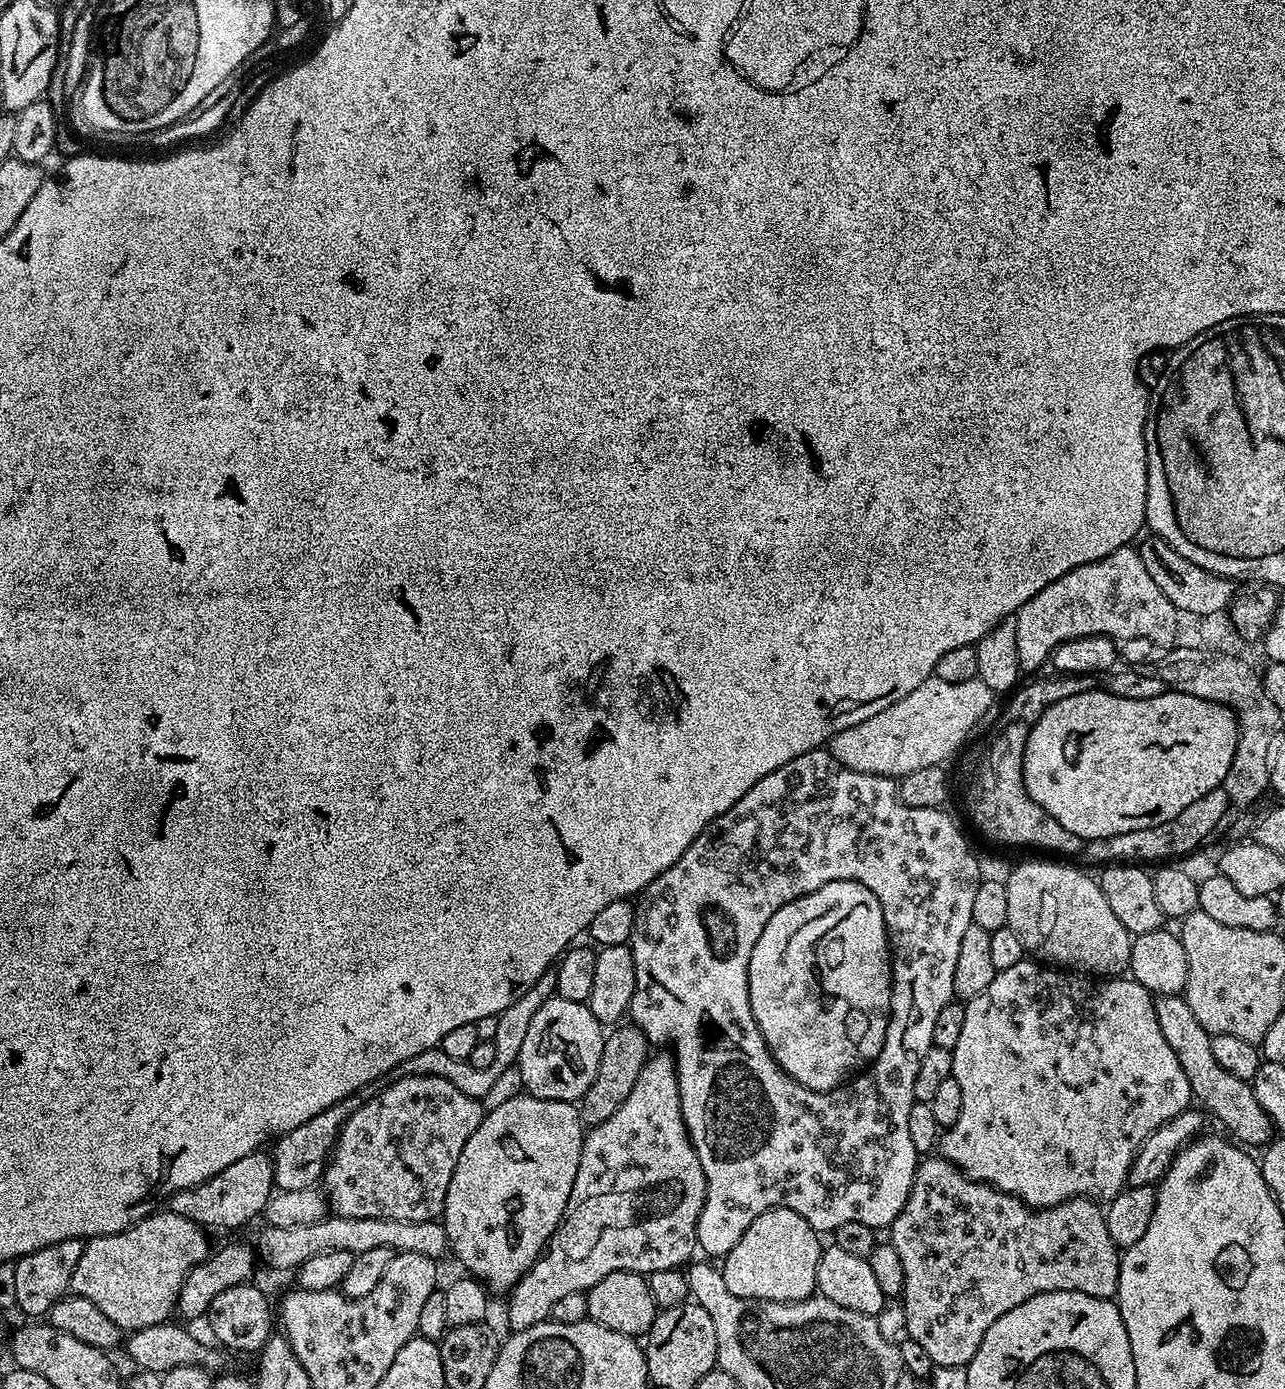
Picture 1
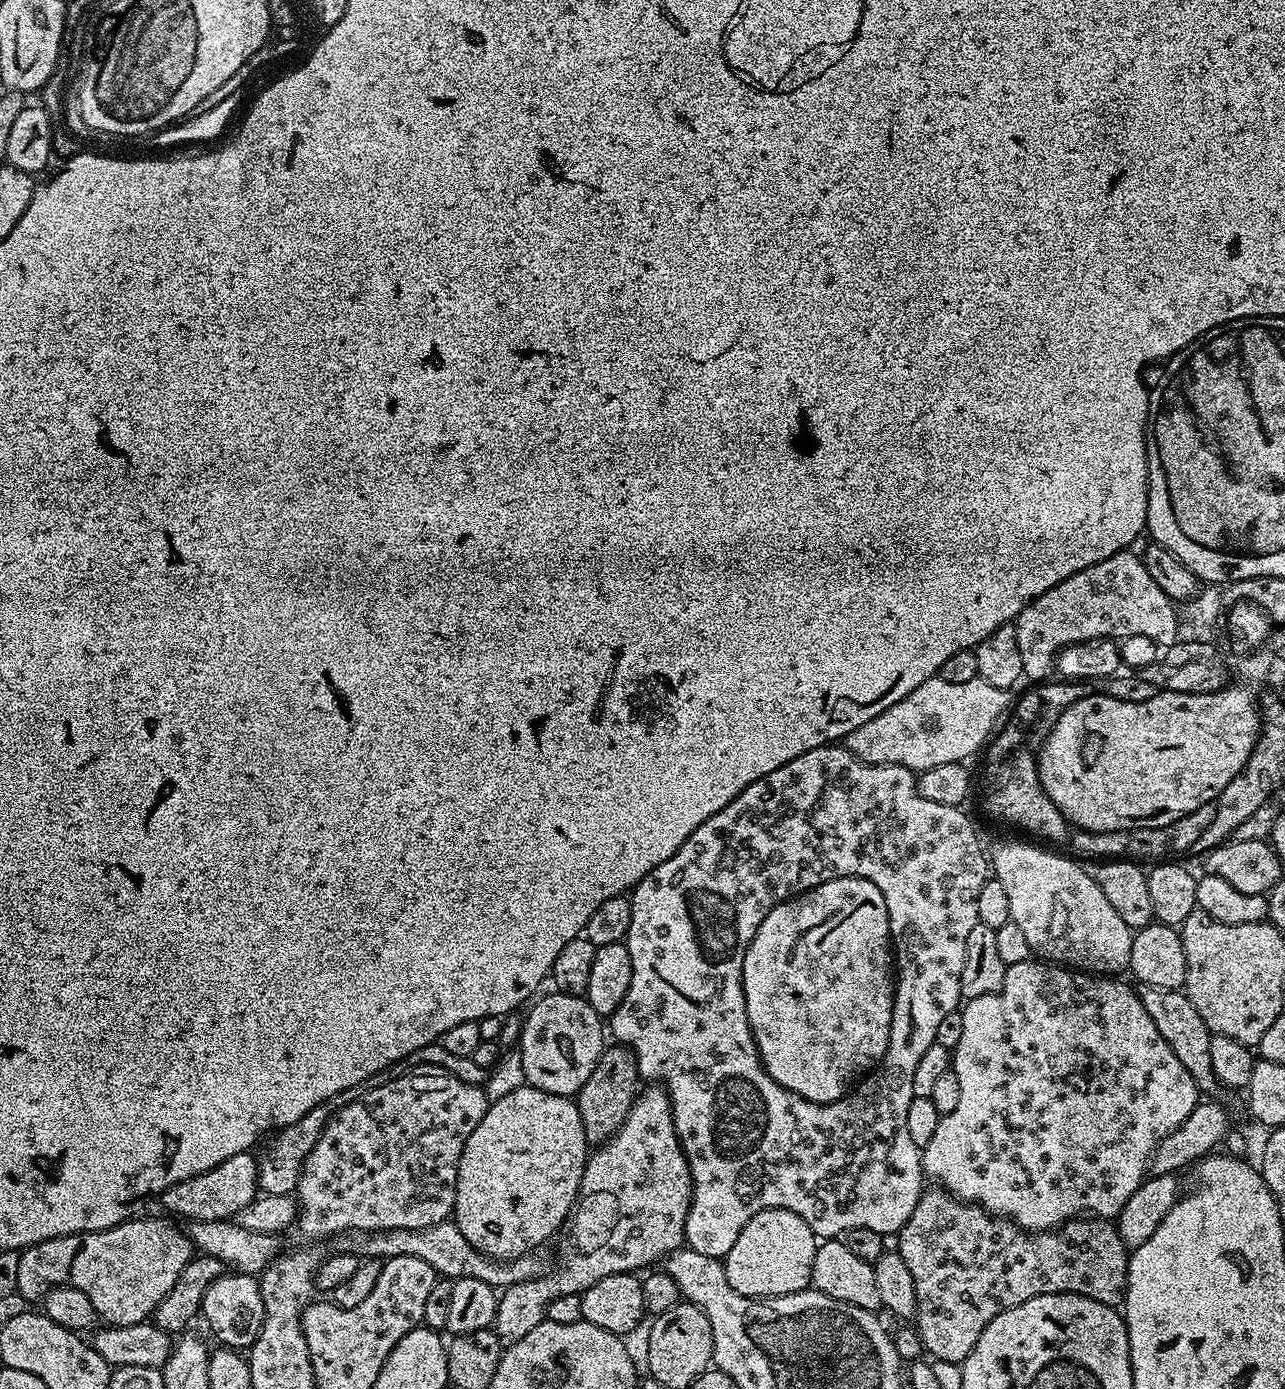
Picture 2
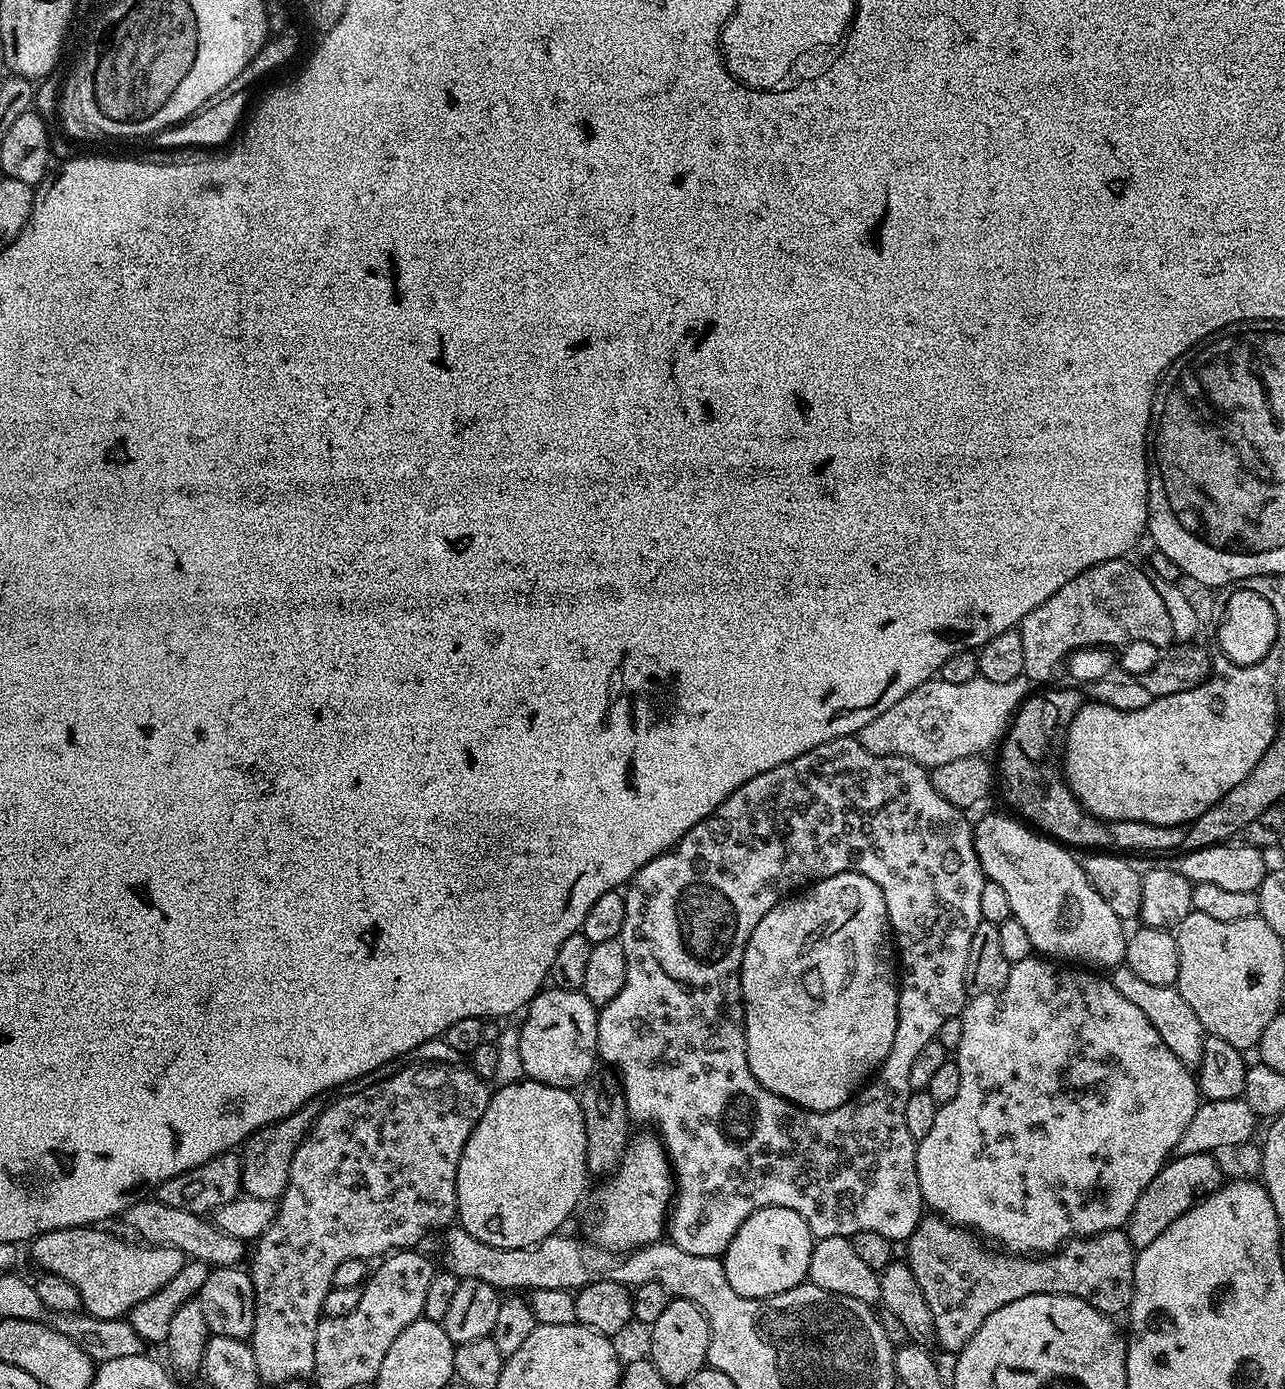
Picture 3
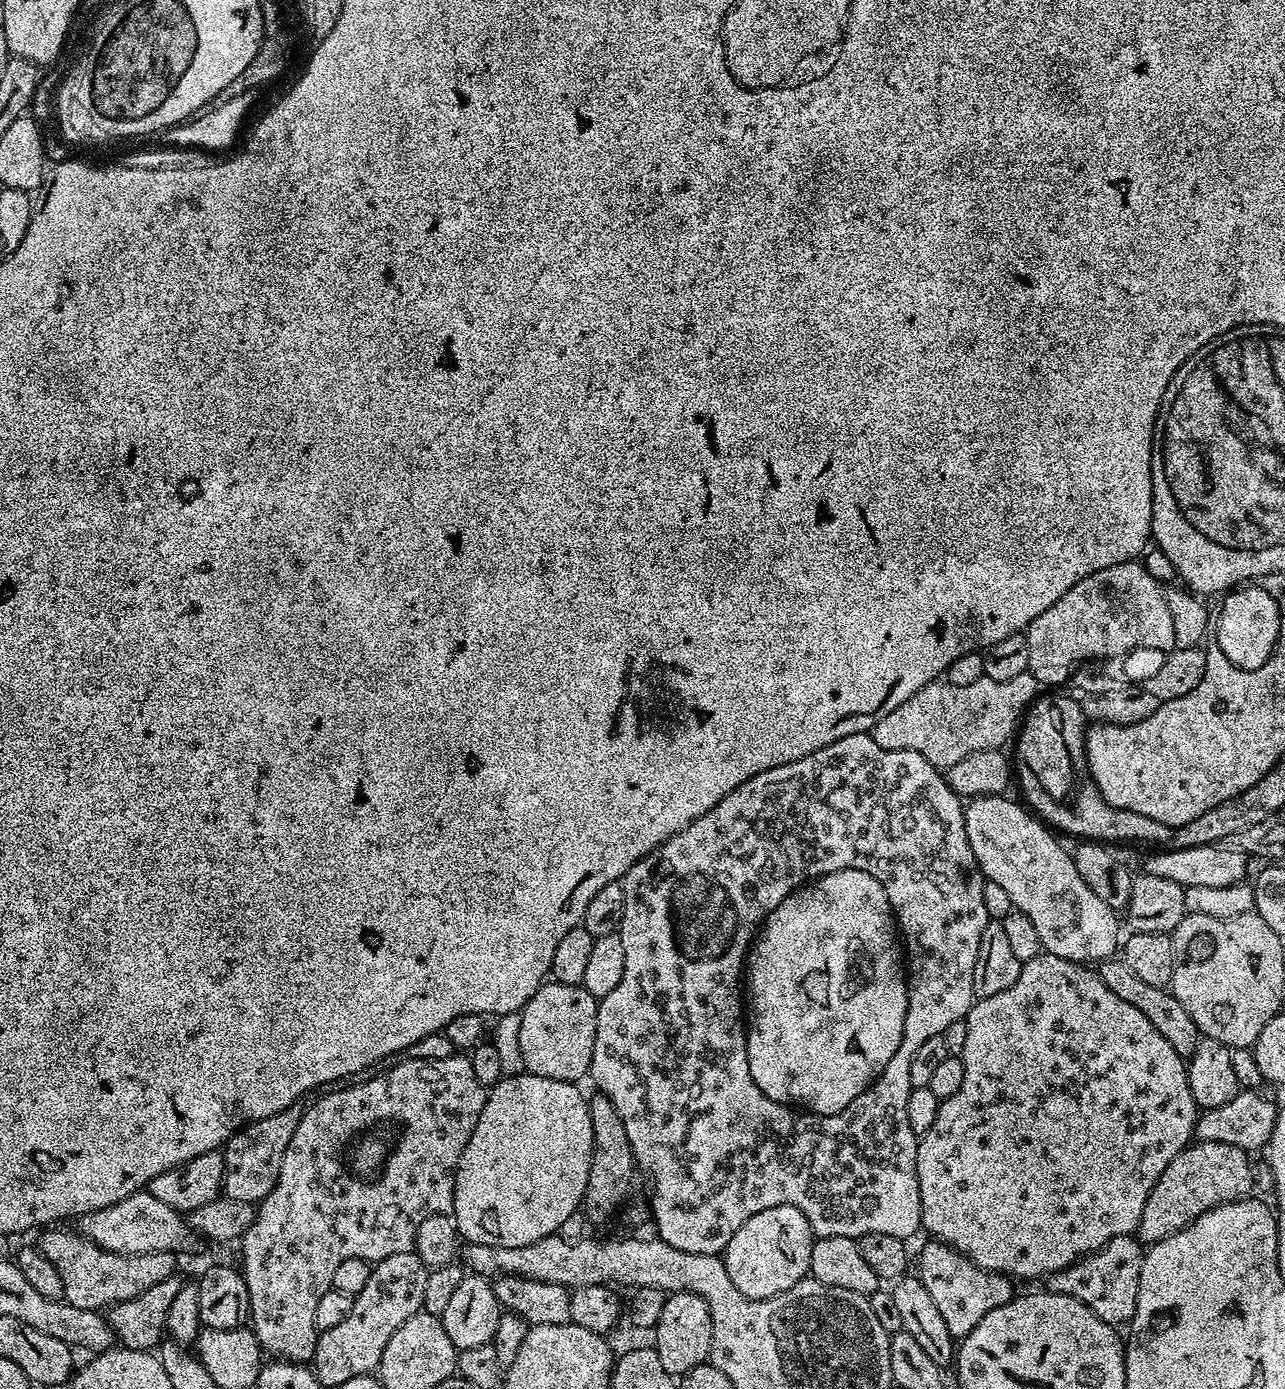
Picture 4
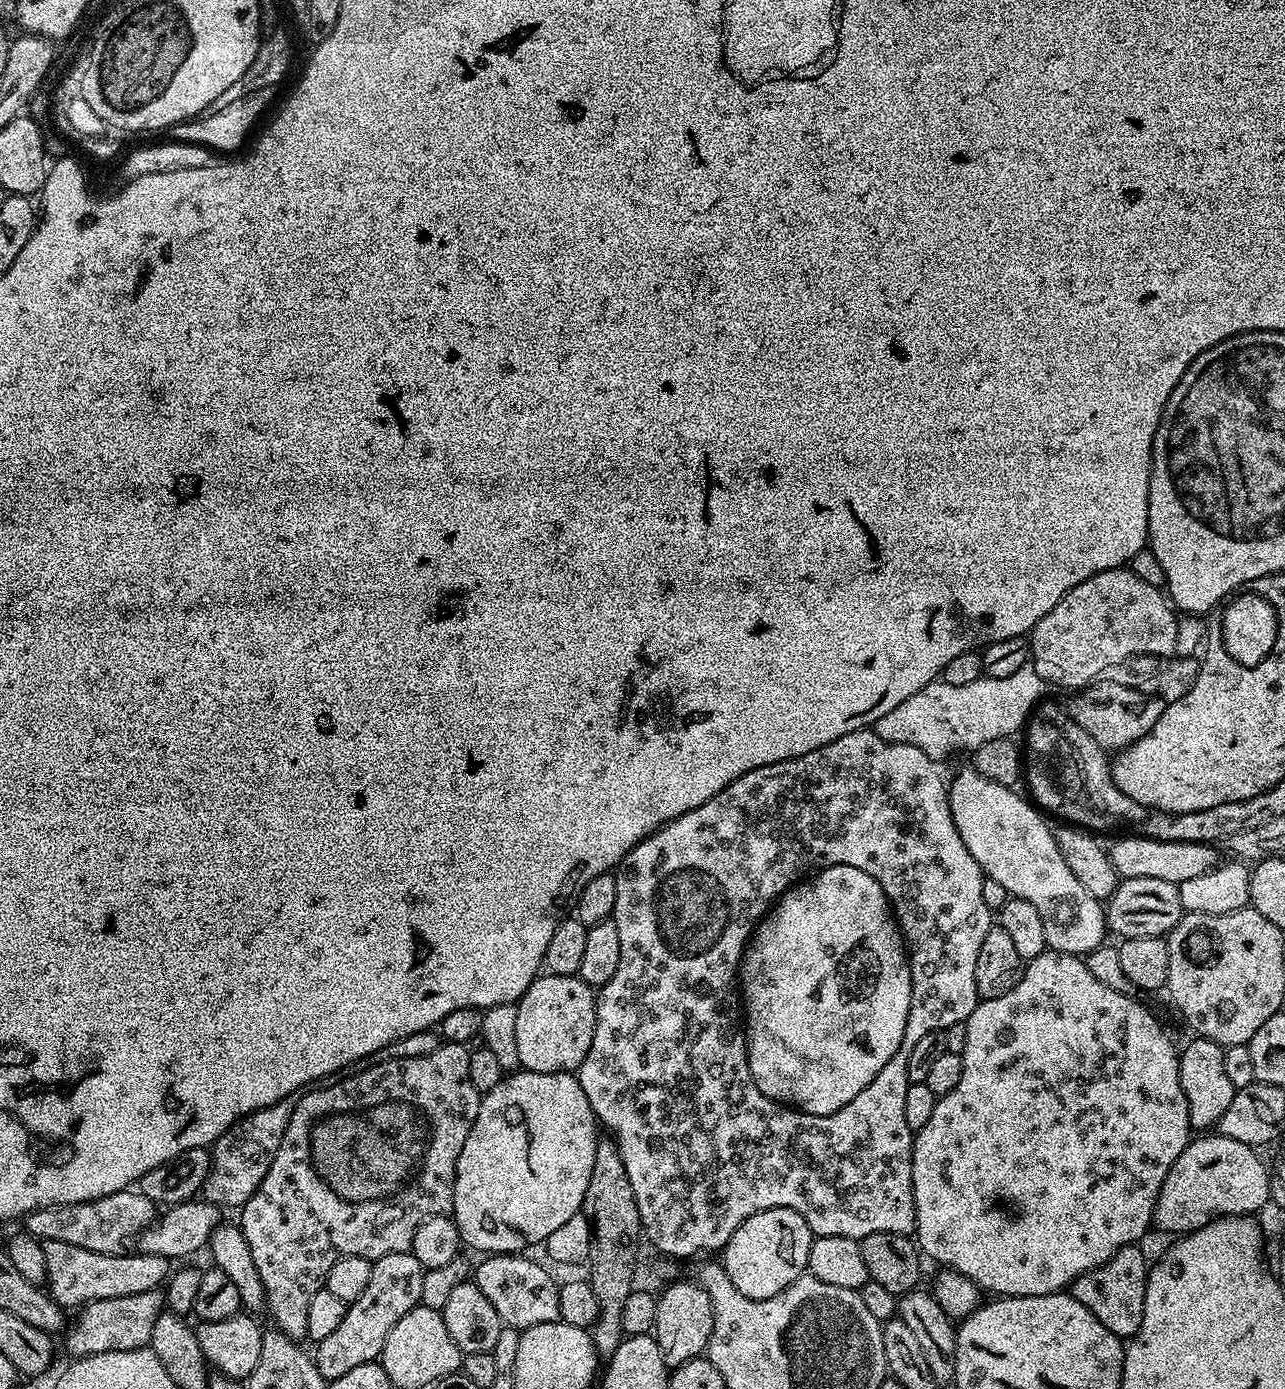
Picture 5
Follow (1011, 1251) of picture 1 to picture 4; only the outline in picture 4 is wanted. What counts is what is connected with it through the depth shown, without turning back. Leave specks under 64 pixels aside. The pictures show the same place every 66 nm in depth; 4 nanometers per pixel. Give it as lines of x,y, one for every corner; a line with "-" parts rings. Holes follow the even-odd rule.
1135,1235
1119,1236
1097,1252
1075,1260
1069,1268
1058,1270
1046,1277
1047,1291
1082,1302
1102,1322
1113,1326
1131,1325
1138,1306
1138,1278
1142,1278
1142,1262
1146,1248
-
928,1242
920,1252
920,1269
918,1275
922,1286
926,1286
938,1314
946,1322
946,1330
953,1338
963,1338
990,1314
1014,1298
1013,1281
999,1272
987,1272
970,1262
961,1252
956,1252
949,1244

